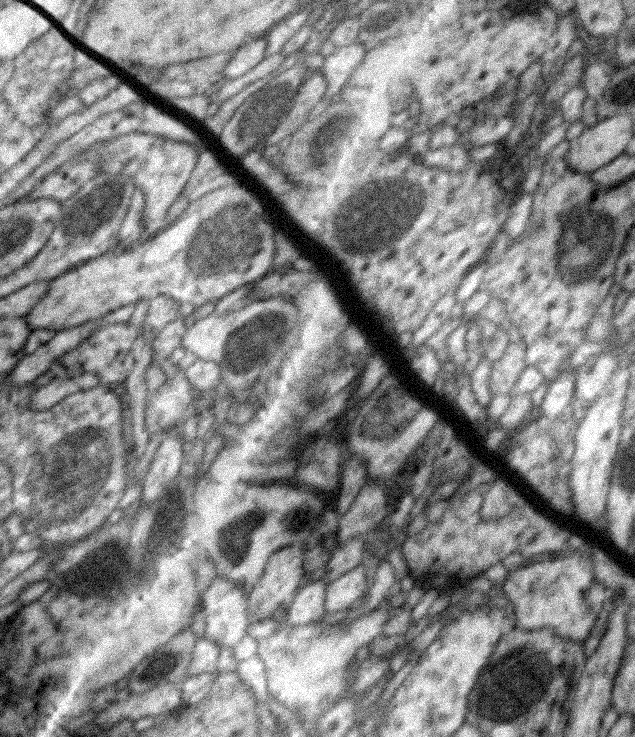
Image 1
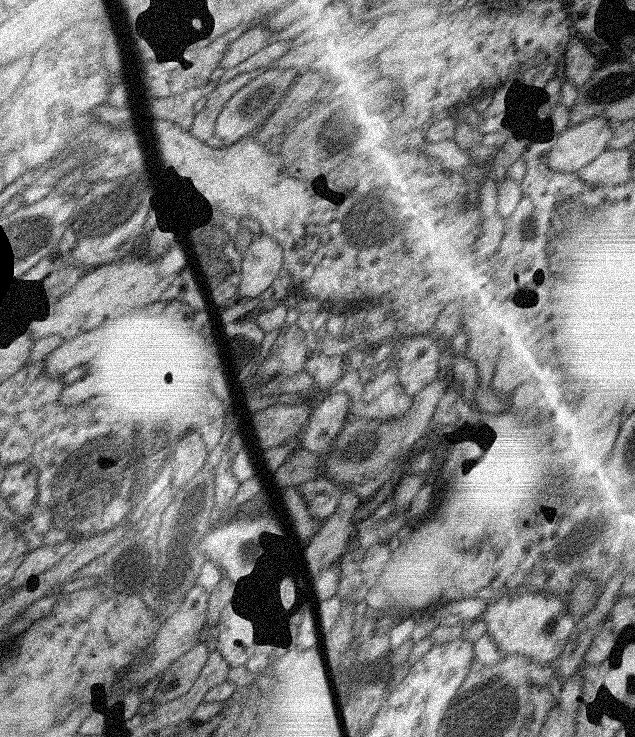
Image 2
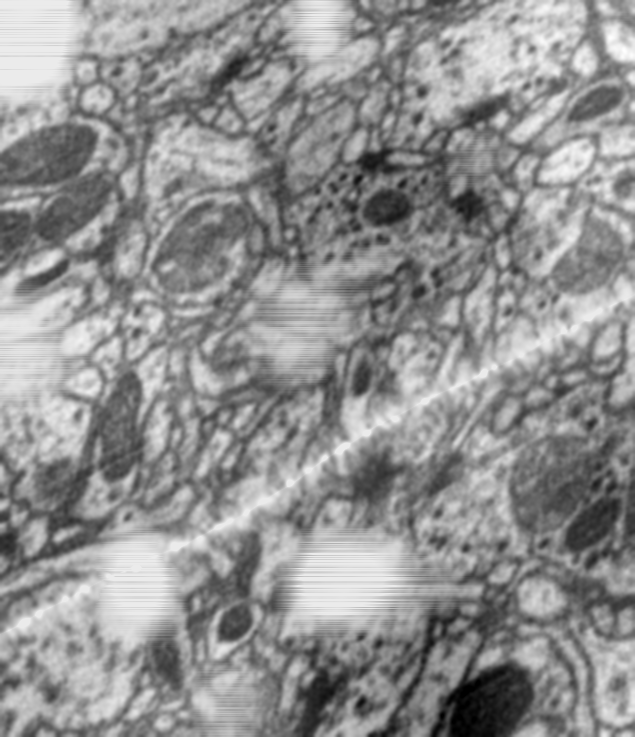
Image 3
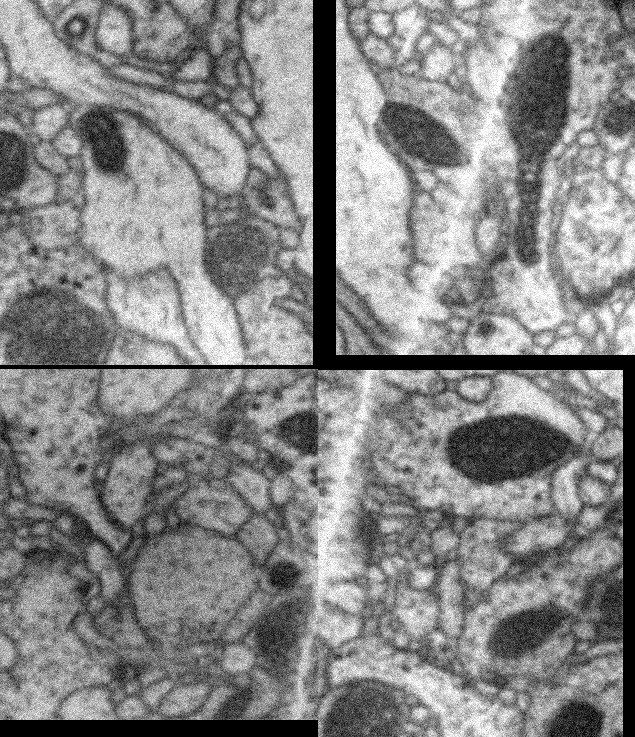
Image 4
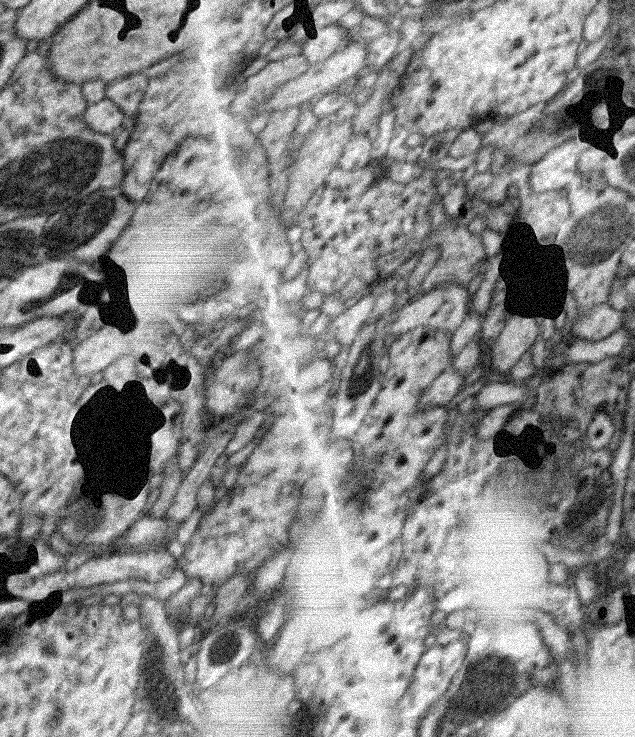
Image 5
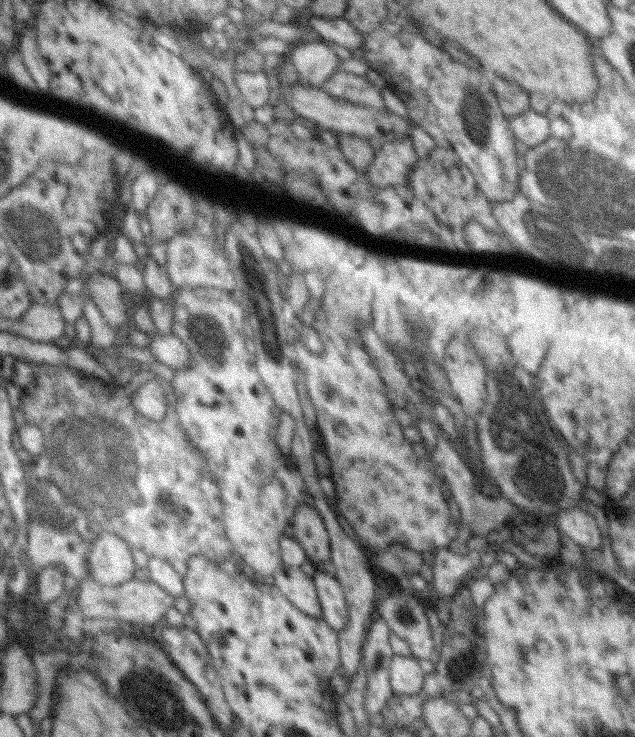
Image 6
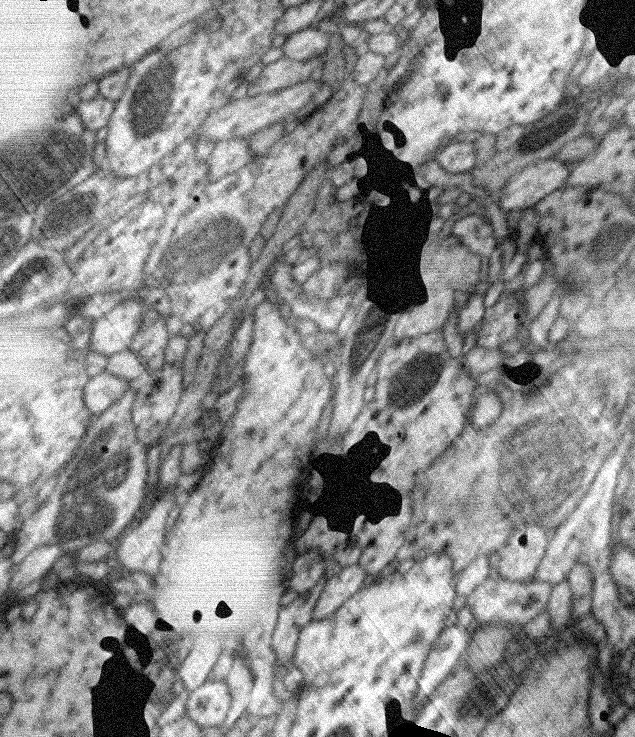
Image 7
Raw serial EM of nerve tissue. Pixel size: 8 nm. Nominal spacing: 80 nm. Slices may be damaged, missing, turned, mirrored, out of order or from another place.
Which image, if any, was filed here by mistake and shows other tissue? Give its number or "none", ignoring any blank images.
4

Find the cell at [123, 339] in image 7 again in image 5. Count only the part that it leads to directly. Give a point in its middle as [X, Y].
[114, 341]

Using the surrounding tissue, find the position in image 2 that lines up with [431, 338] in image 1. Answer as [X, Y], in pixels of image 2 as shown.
[436, 335]

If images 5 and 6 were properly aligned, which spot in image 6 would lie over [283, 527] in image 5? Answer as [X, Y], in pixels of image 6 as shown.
[346, 486]

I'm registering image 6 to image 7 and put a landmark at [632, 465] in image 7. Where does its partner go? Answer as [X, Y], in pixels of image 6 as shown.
[5, 465]

